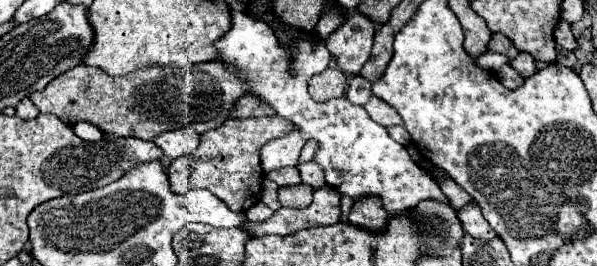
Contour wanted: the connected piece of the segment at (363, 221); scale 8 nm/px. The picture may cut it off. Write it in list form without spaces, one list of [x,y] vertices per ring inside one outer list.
[[[364,196],[354,200],[354,206],[348,214],[348,222],[368,228],[368,230],[382,230],[386,226],[388,212],[382,206],[378,196]]]

